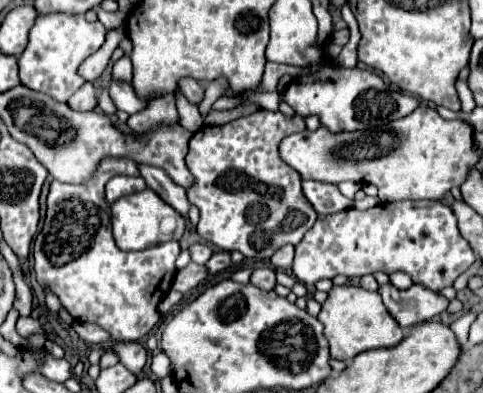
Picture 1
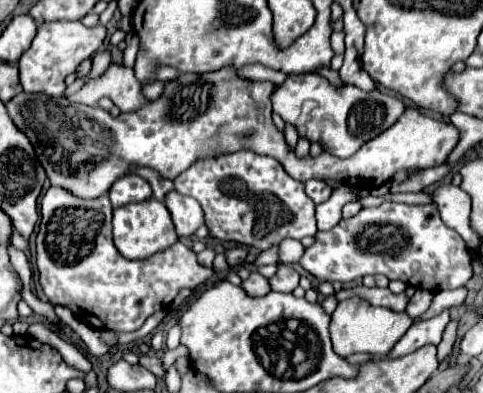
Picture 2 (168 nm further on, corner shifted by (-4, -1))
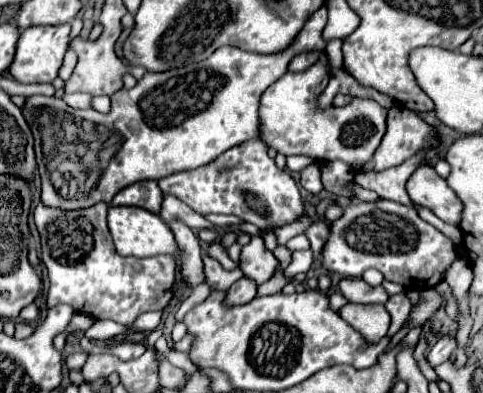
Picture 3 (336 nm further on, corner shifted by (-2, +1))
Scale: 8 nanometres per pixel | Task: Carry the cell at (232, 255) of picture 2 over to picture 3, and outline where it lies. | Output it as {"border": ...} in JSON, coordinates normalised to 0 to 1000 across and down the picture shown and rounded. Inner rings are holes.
{"border":[[[520,603],[520,613],[499,639],[495,684],[503,690],[507,705],[524,710],[532,725],[557,715],[565,705],[573,674],[578,674],[578,664],[549,628],[545,603]]]}

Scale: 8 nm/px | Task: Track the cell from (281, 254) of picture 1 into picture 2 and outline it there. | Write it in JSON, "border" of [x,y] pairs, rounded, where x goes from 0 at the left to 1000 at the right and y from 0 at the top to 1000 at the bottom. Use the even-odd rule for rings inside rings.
{"border":[[[611,608],[582,613],[582,623],[578,623],[578,669],[586,669],[586,674],[611,674],[623,659],[627,634],[631,628],[623,623],[623,613],[611,613]]]}

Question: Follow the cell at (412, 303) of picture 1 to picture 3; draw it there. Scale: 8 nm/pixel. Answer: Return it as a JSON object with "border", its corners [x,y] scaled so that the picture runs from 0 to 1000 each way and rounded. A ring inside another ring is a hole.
{"border":[[[714,705],[714,710],[706,710],[702,715],[702,740],[727,771],[797,771],[805,761],[805,751],[797,746],[797,735],[789,725],[768,730],[747,705]]]}

